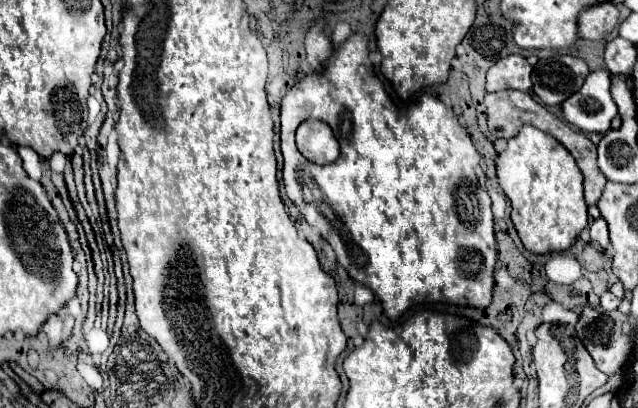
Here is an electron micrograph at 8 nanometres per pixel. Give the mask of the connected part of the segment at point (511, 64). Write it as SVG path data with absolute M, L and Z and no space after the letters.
M505 56L497 60L489 72L487 72L487 92L499 92L499 90L531 90L531 64L521 56Z

